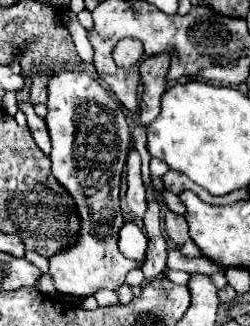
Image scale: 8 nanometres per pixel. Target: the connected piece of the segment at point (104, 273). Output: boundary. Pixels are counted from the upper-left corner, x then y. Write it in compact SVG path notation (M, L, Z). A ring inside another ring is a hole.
M60 70L48 80L48 114L44 118L52 140L52 174L74 196L80 214L80 238L74 248L50 258L50 276L60 294L88 298L100 288L116 290L126 274L136 268L132 260L118 250L118 232L124 224L120 212L120 176L128 160L130 130L126 116L114 96L86 72ZM100 120L112 120L112 132L100 126Z

